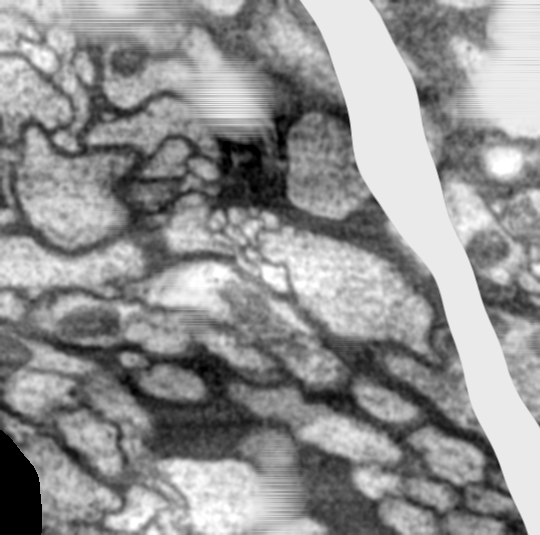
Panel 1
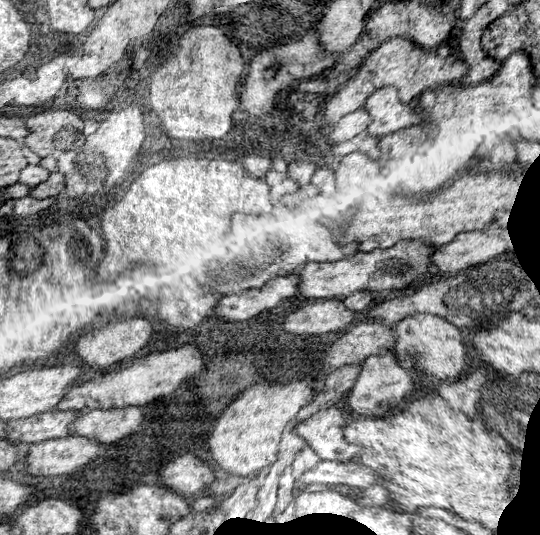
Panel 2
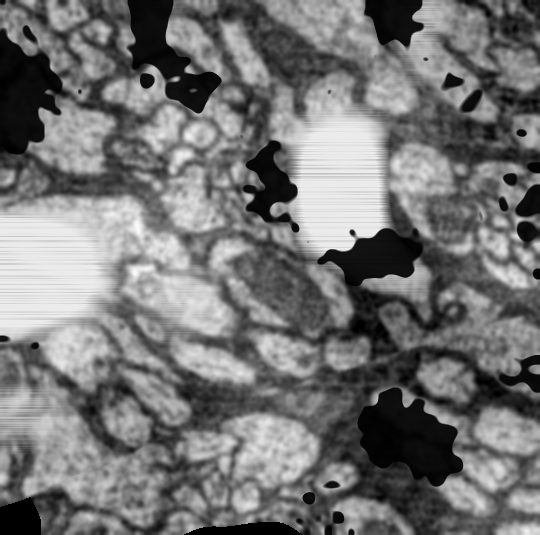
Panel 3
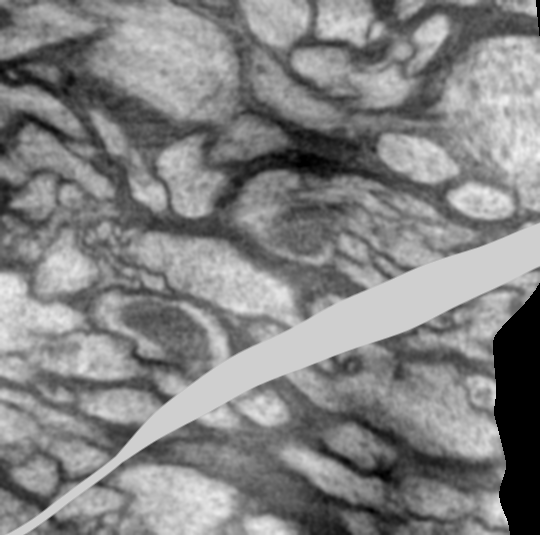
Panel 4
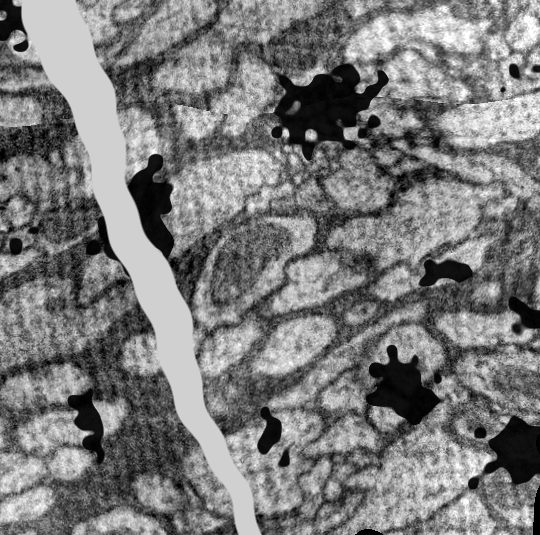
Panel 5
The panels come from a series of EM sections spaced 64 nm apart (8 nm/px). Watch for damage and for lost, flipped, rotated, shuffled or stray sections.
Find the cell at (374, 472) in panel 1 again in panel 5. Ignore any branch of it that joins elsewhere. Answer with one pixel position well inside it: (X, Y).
(66, 465)

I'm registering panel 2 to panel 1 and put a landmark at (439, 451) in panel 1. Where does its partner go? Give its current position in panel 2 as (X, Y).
(55, 383)

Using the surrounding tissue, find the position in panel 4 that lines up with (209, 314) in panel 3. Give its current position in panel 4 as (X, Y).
(102, 360)

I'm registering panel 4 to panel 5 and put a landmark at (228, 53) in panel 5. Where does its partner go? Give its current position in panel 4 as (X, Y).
(214, 135)

